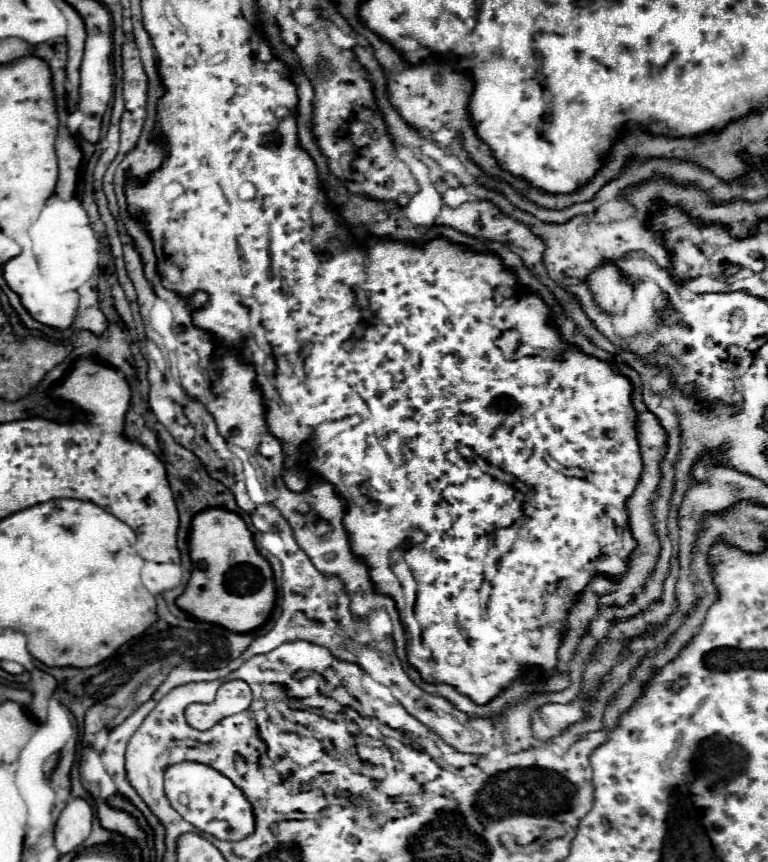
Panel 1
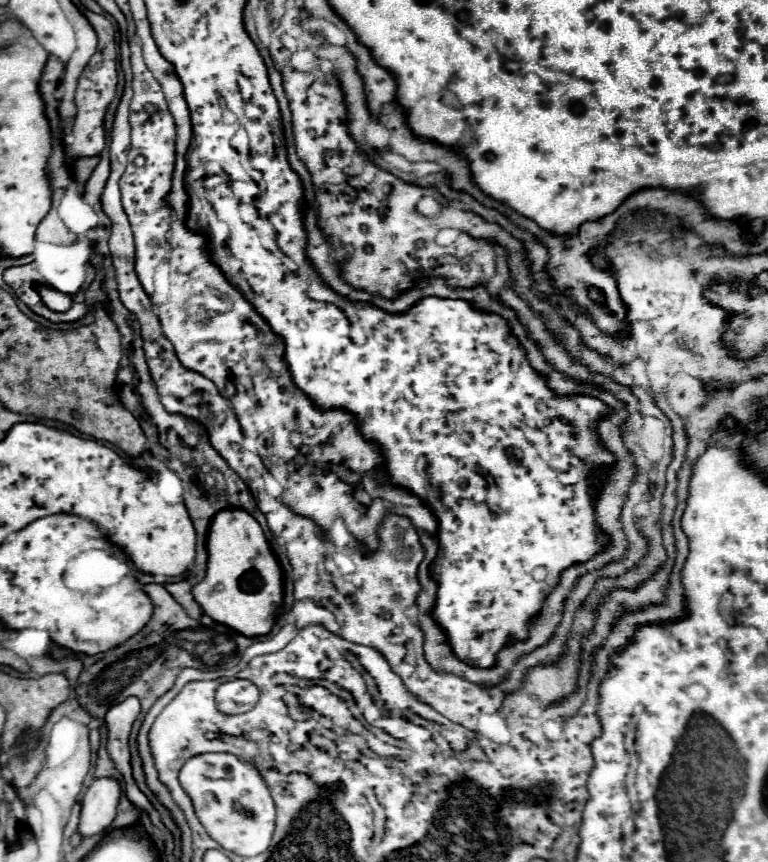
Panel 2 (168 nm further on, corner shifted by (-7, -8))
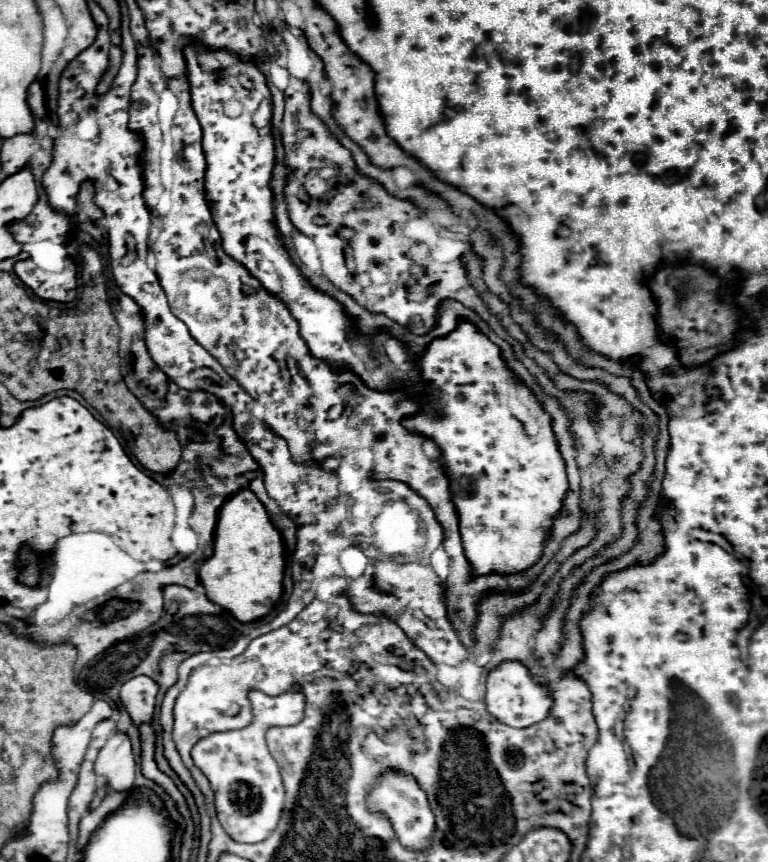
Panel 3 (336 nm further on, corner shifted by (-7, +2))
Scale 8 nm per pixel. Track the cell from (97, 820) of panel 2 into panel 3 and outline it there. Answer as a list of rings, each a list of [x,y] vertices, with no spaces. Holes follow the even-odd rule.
[[[112,731],[104,749],[96,759],[96,773],[108,779],[110,789],[128,791],[134,785],[136,761],[132,753],[132,741],[122,731]]]

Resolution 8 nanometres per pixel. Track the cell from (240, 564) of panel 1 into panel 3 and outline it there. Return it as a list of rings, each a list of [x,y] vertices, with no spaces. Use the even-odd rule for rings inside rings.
[[[250,489],[232,495],[220,509],[214,555],[200,567],[200,583],[212,603],[228,609],[240,623],[266,617],[282,595],[284,545],[280,531],[272,525],[268,511]]]

